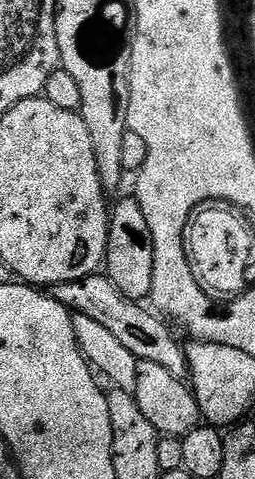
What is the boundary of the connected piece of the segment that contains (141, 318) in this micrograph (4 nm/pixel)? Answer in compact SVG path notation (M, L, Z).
M102 272L90 273L85 279L73 279L69 283L57 283L50 286L49 292L53 299L57 299L57 303L70 309L72 314L87 315L94 322L101 323L138 360L158 363L177 380L188 380L187 350L184 342L175 338L176 330L146 304L131 301L121 291L117 291L115 284Z

